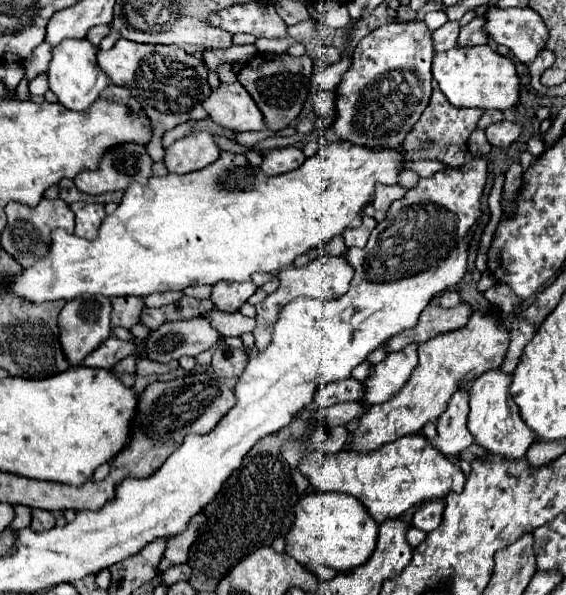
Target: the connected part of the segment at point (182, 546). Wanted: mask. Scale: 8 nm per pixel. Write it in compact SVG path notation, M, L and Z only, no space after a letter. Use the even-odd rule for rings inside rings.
M200 512L200 514L196 514L196 516L190 520L186 532L168 538L164 558L162 558L160 566L158 566L160 570L166 570L166 568L170 568L170 566L176 566L176 564L184 564L184 562L186 562L188 550L190 550L192 542L194 542L196 536L198 536L198 528L200 528L204 522L206 522L206 516Z

